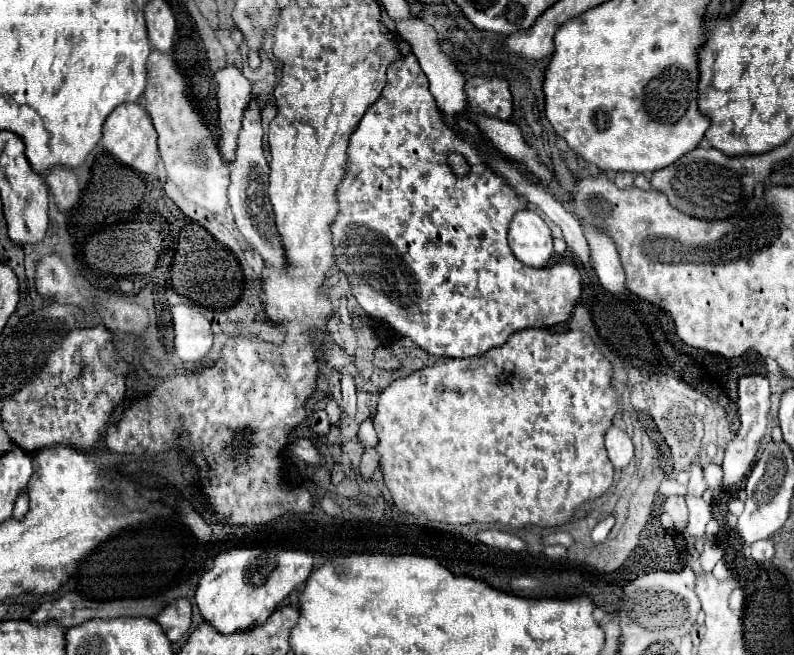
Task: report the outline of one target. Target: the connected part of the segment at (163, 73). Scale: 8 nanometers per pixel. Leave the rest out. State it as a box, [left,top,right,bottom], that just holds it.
[143,49,229,213]

